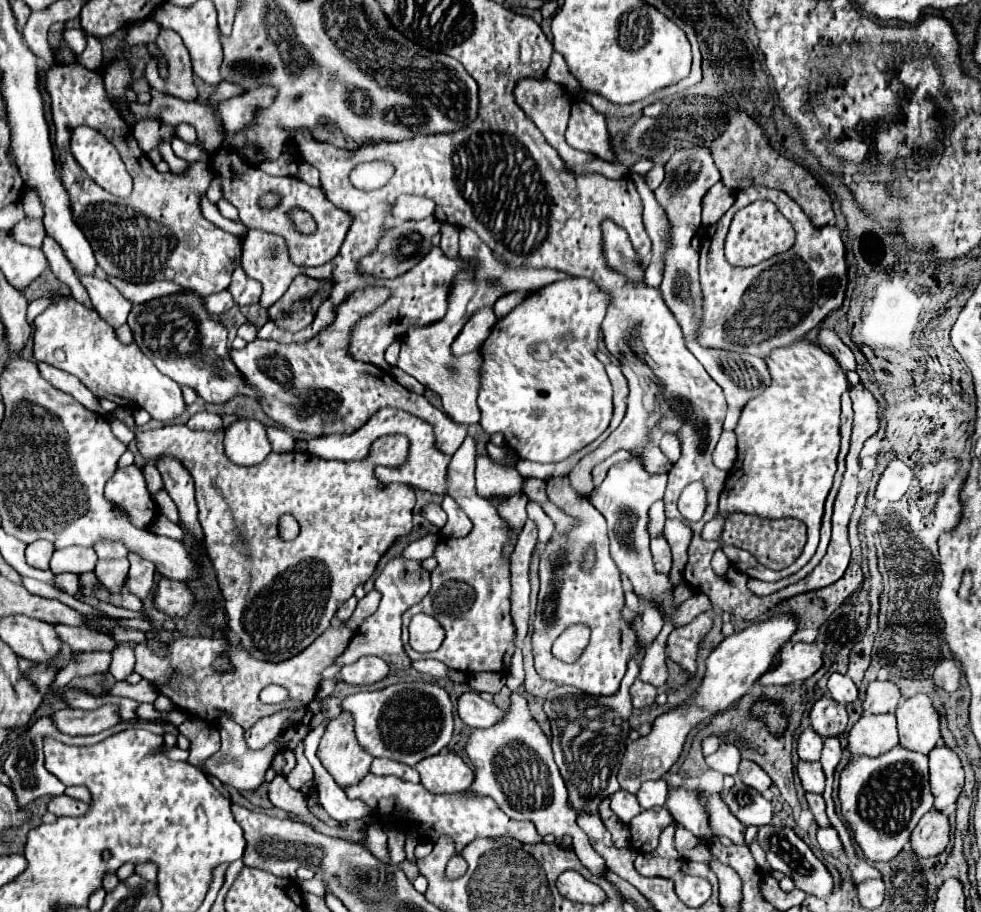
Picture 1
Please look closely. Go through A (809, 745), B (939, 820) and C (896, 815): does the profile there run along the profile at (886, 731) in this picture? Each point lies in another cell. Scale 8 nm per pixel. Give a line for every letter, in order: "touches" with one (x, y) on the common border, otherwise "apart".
A: apart
B: apart
C: touches (876, 755)

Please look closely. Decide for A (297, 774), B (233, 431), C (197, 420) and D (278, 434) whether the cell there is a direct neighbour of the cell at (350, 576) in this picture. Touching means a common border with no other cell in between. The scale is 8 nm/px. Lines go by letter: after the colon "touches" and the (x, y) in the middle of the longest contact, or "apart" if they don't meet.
A: apart
B: touches (239, 464)
C: touches (202, 429)
D: touches (282, 452)

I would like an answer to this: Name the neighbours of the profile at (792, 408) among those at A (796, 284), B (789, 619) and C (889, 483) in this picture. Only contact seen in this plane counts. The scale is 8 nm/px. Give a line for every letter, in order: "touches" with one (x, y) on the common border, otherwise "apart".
A: touches (783, 346)
B: apart
C: apart

